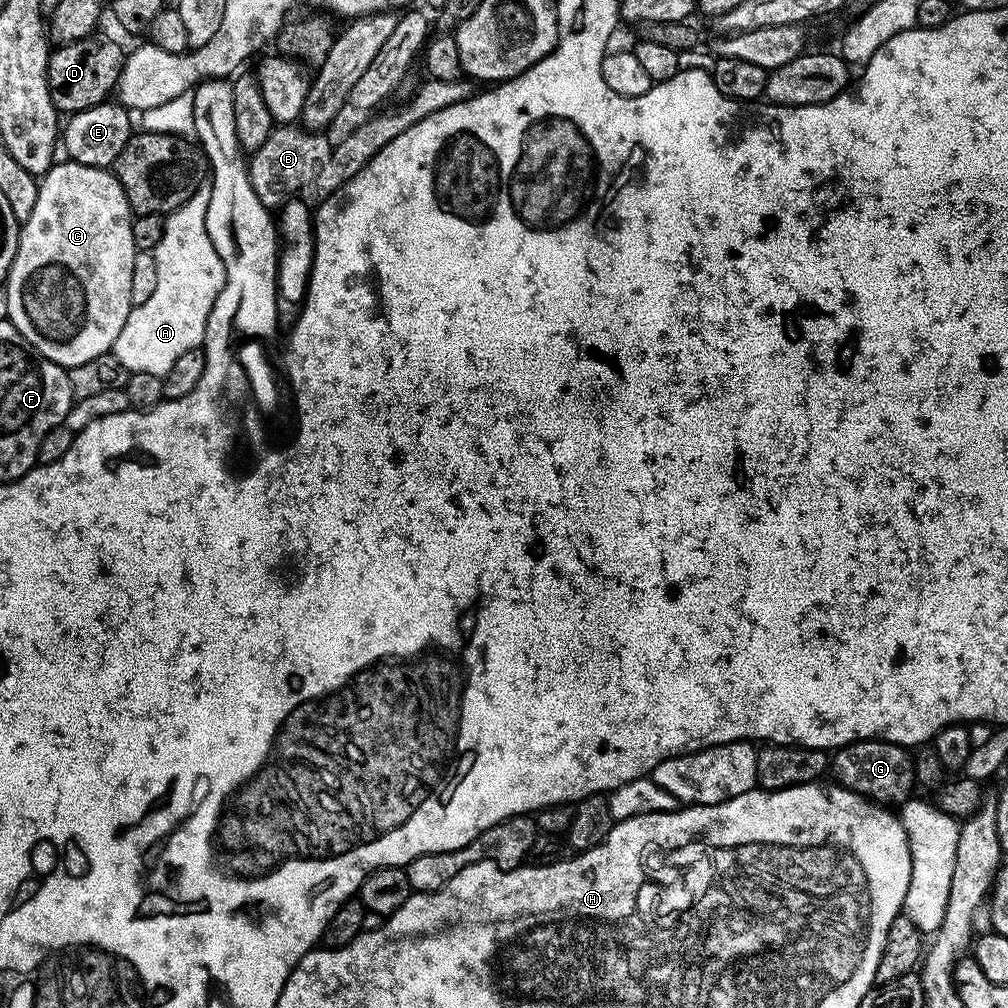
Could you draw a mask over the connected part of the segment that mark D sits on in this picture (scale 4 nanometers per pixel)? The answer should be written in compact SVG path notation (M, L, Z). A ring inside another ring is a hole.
M93 34L69 44L60 44L51 49L48 57L48 89L57 113L71 114L81 112L95 104L105 103L113 95L116 83L120 77L120 71L124 65L126 52L125 49L120 49L118 41L111 40L108 36L100 35Z

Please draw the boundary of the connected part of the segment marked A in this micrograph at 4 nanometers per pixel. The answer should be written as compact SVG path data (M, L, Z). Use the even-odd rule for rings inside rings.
M201 186L185 204L167 213L162 242L158 242L154 253L158 262L158 283L154 285L154 294L150 294L147 302L133 307L126 318L126 326L122 326L112 344L111 355L116 356L129 373L141 372L163 377L170 366L178 362L178 357L186 354L186 350L203 345L210 310L214 310L214 302L224 285L224 263L222 258L218 258L218 250L214 250L214 242L210 242L210 234L206 234L206 206L210 206L210 194L207 187Z

